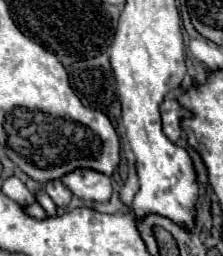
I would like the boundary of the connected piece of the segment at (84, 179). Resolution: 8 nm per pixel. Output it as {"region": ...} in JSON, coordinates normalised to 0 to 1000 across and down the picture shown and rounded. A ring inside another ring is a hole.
{"region":[[[341,660],[287,684],[278,715],[359,777],[386,785],[484,785],[502,762],[502,699],[448,668],[413,660]]]}

